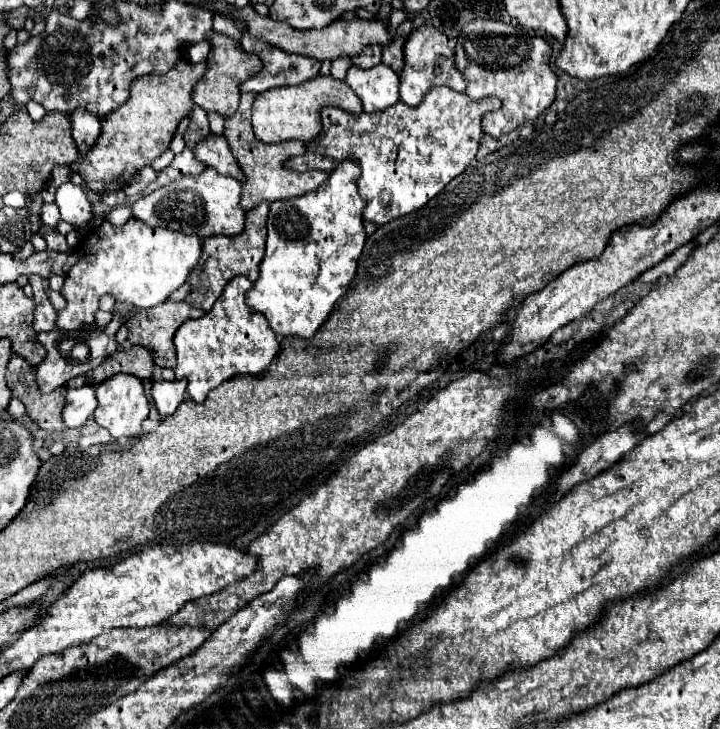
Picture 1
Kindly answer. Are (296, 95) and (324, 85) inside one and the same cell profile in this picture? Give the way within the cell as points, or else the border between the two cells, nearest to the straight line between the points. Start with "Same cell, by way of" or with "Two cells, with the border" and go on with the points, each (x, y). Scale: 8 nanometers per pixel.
Same cell, by way of (309, 94)

